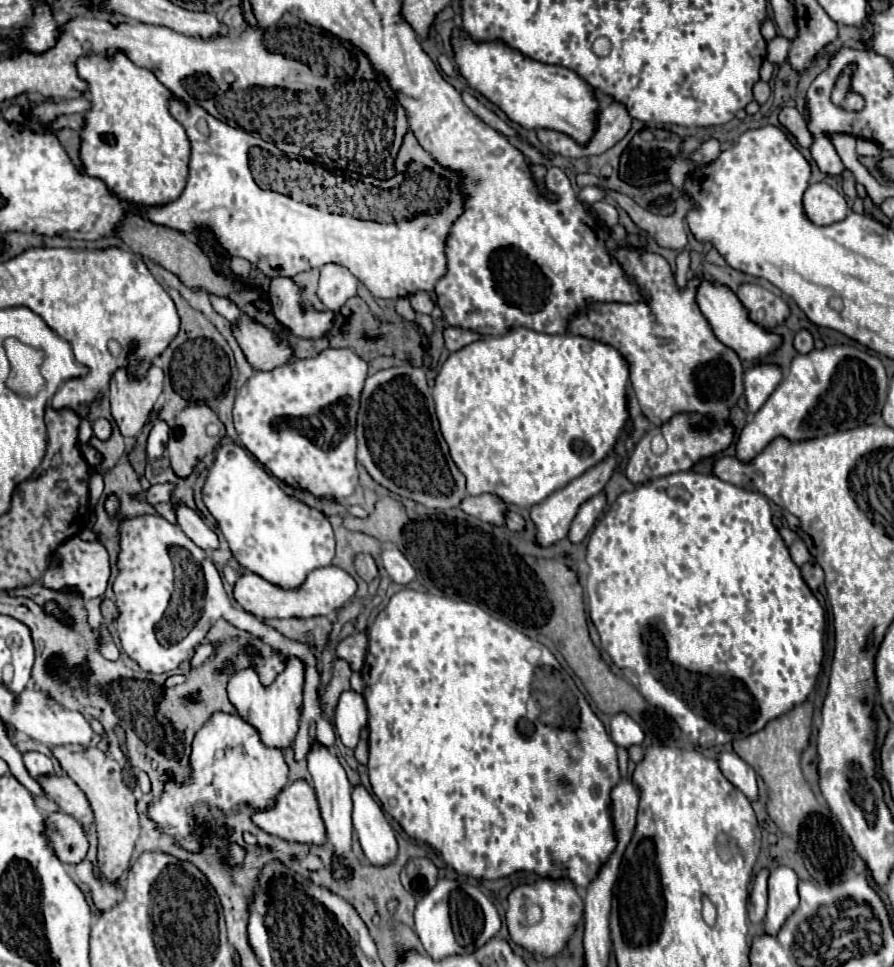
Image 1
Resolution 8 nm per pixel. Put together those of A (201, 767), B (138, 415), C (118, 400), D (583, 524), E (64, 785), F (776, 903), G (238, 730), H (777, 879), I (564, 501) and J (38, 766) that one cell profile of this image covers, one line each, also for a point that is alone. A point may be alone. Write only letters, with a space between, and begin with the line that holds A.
A G
B C
D
E
F H
I
J

